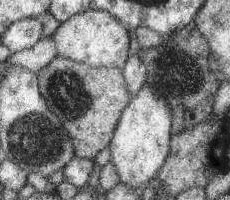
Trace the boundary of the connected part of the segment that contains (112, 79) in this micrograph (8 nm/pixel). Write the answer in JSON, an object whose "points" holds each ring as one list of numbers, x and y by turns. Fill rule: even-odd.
{"points":[[54,57,37,74,37,85,42,98,48,103,48,108,61,120,63,130,71,138,75,156,83,159,95,158,96,154,109,145,116,123,122,109,131,99,122,71,114,67,91,67,87,64,74,62,64,57]]}

